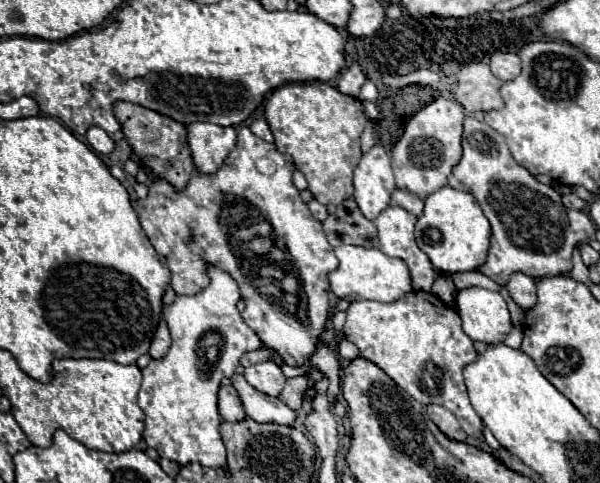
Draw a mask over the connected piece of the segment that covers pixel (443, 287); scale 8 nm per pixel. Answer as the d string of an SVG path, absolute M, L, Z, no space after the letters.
M440 274L436 280L434 280L434 286L432 286L432 292L446 304L452 304L454 302L454 282L452 282L452 276L450 274Z

